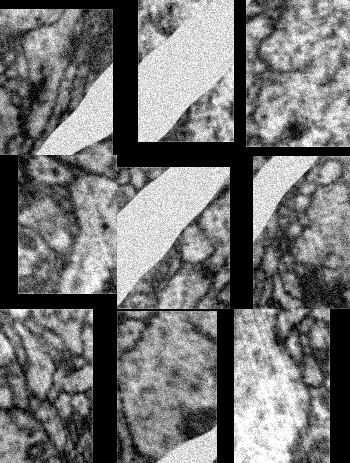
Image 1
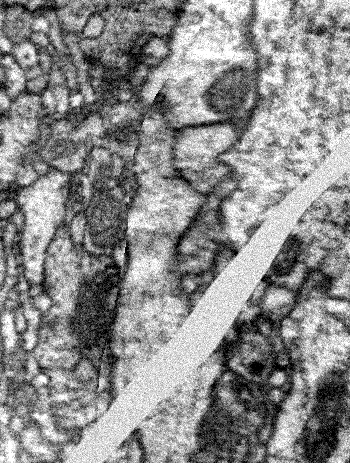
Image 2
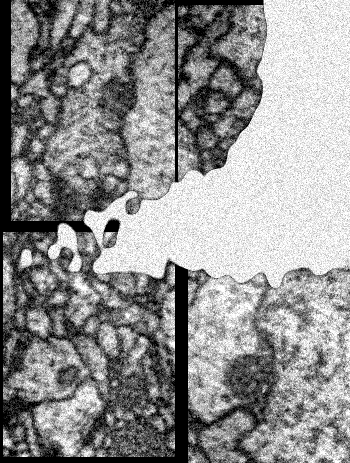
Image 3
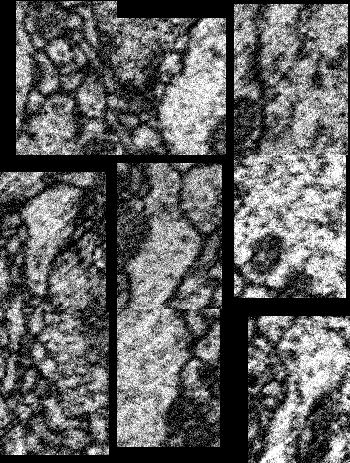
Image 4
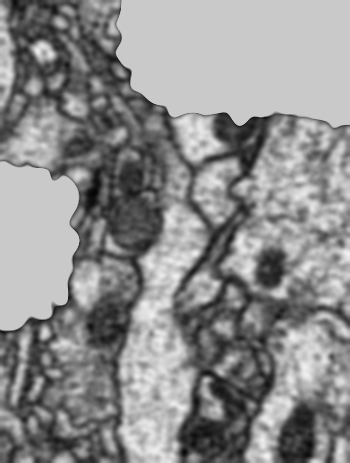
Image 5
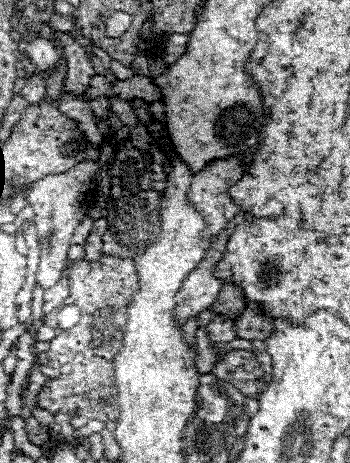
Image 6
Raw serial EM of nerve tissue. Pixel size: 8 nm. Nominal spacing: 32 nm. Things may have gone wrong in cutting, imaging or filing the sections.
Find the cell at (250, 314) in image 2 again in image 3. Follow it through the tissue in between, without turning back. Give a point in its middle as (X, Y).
(217, 103)

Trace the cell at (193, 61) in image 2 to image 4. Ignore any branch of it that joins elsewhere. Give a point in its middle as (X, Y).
(209, 116)

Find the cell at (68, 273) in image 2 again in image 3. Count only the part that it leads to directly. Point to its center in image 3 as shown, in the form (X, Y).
(91, 118)

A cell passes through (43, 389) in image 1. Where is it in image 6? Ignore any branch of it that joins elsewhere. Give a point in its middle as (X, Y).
(80, 69)

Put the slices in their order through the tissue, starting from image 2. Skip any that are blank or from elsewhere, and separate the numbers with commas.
2, 4, 5, 6, 1, 3

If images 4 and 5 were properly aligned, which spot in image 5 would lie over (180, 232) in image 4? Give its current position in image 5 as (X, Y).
(192, 224)

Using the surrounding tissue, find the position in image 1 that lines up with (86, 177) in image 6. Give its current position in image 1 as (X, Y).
(73, 22)

